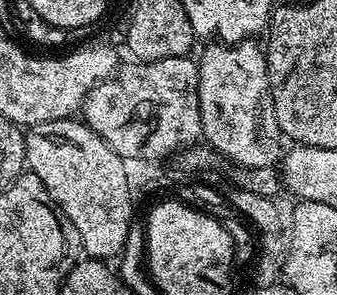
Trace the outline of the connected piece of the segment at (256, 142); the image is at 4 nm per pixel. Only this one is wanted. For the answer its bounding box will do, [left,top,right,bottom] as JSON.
[197,41,284,167]

